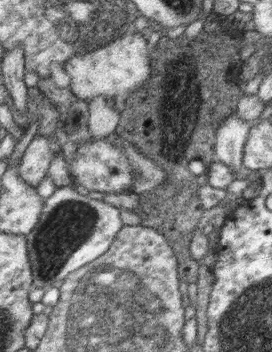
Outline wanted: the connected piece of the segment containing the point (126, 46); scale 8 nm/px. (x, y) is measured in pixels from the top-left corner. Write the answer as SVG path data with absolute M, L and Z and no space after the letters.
M129 26L125 35L91 52L86 52L81 56L75 55L66 60L63 67L71 77L70 90L78 99L86 102L93 101L97 97L113 102L114 97L135 93L143 88L143 84L150 77L150 52L147 34L136 33L136 30Z

